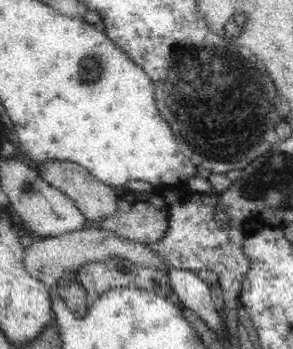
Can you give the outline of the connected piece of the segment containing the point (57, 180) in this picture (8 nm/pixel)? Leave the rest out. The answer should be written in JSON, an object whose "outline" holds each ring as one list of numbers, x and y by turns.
{"outline":[[72,162,33,164,33,168,39,172,40,177,47,183,62,192,67,199,71,199,85,217,87,224,95,224,99,221,106,220,108,217,114,216,118,212,119,202,121,200,121,192,112,189,110,186,99,182,85,168]]}

